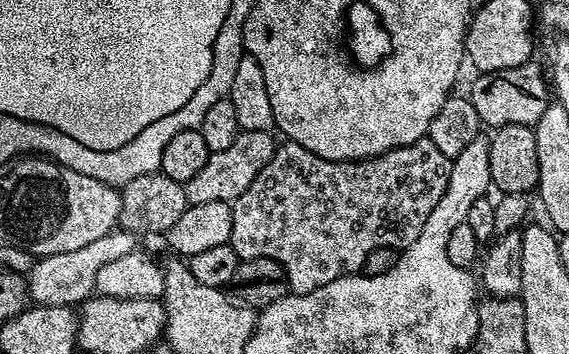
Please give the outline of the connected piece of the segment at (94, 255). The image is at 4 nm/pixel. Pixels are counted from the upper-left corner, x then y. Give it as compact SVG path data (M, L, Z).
M118 227L112 229L109 235L101 235L93 243L86 247L80 247L78 251L61 251L48 257L40 257L36 260L30 273L26 274L27 291L30 300L37 305L69 305L78 307L95 293L97 271L101 267L121 259L121 255L129 255L136 252L136 234L128 233Z

